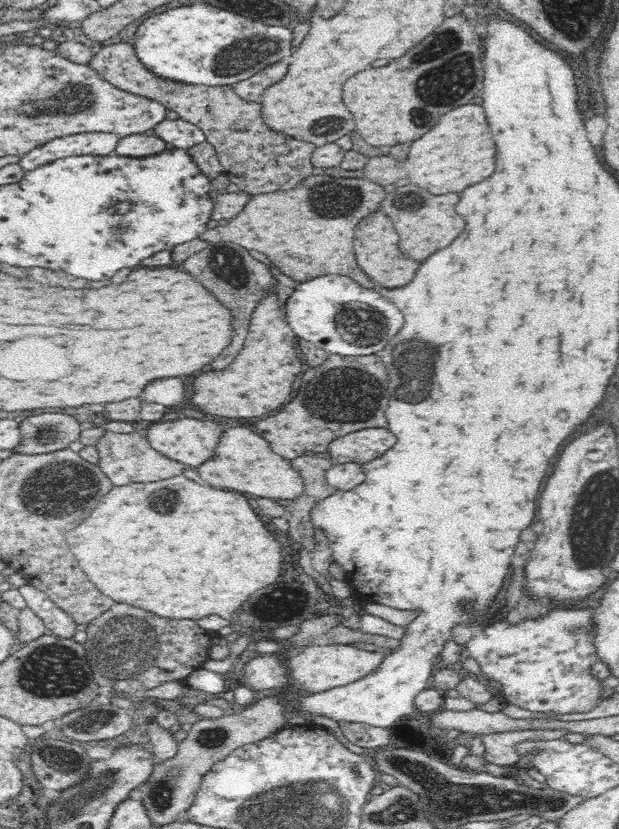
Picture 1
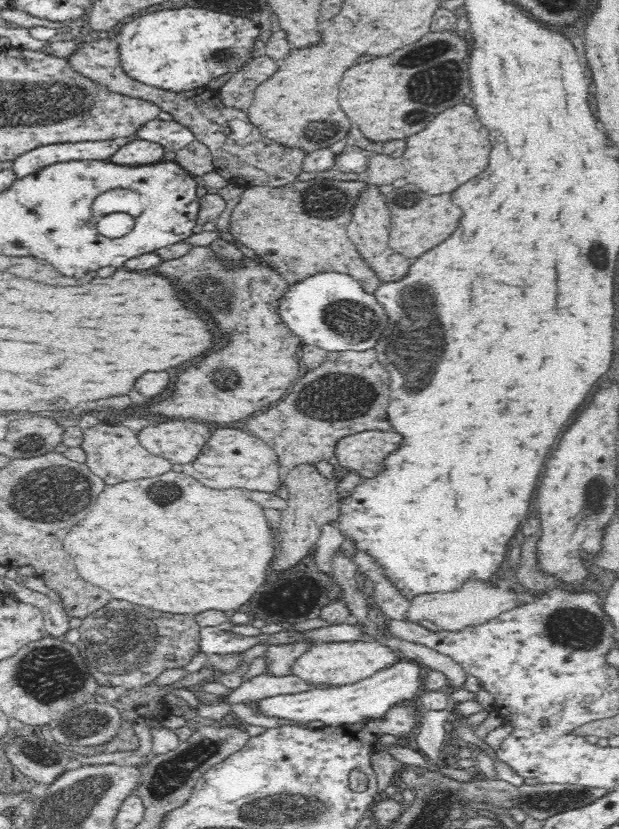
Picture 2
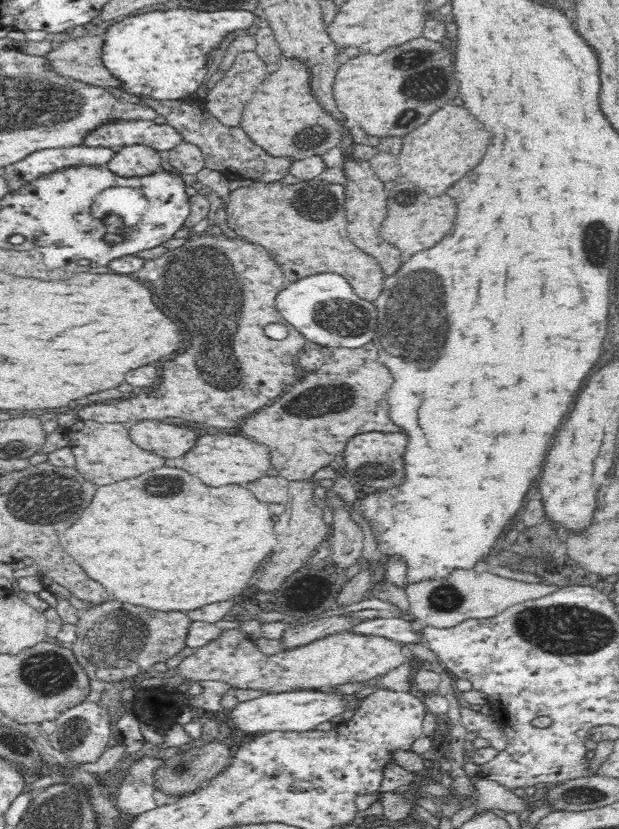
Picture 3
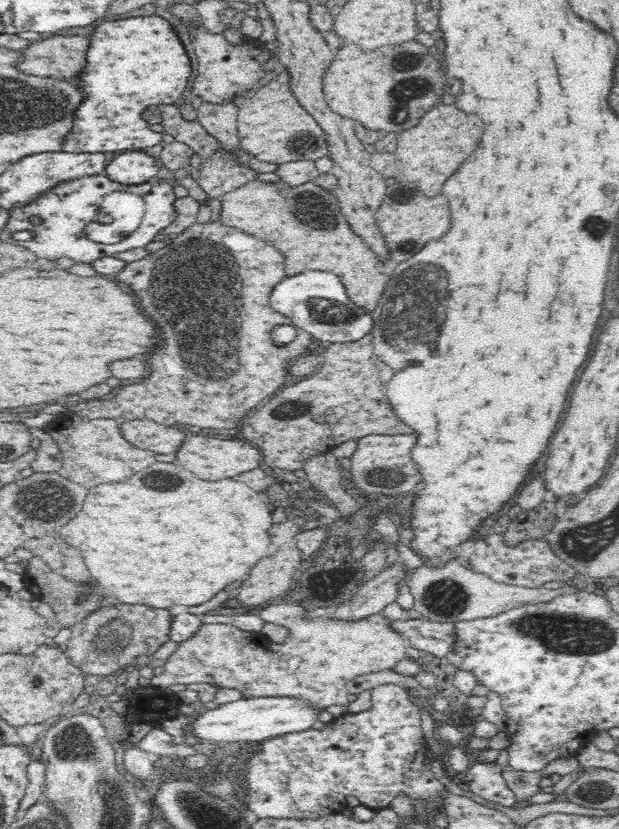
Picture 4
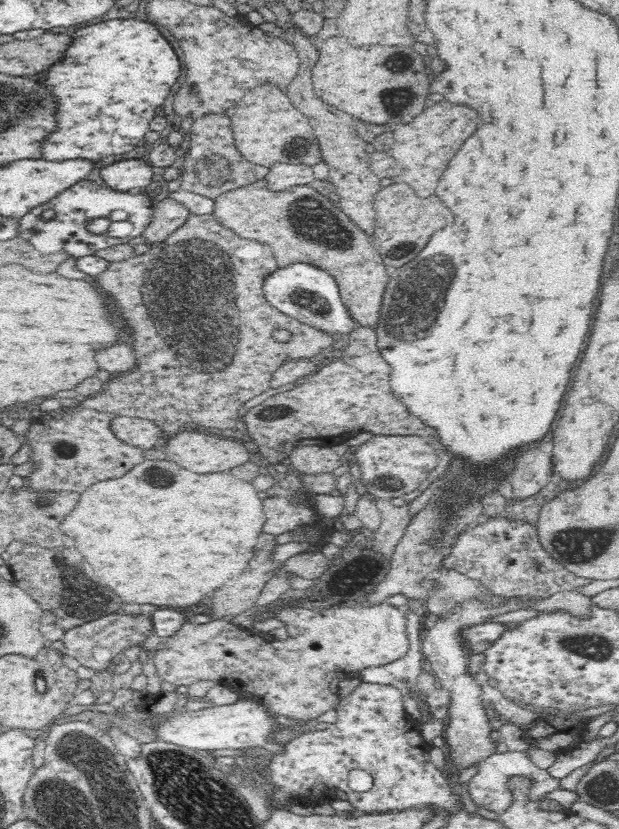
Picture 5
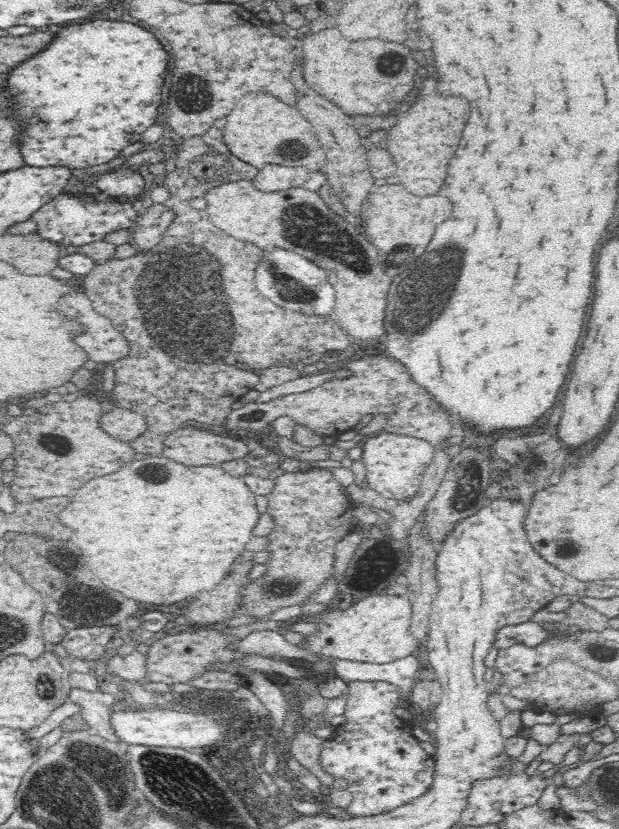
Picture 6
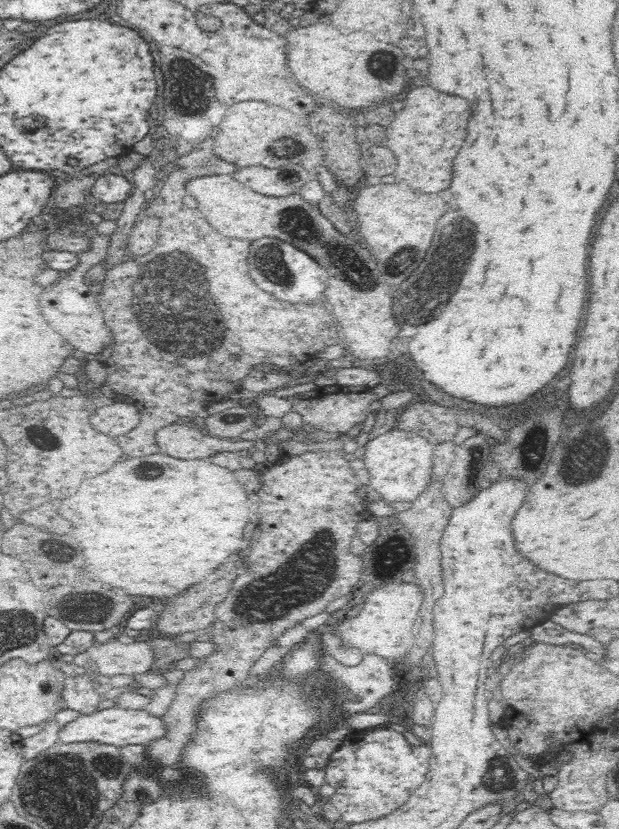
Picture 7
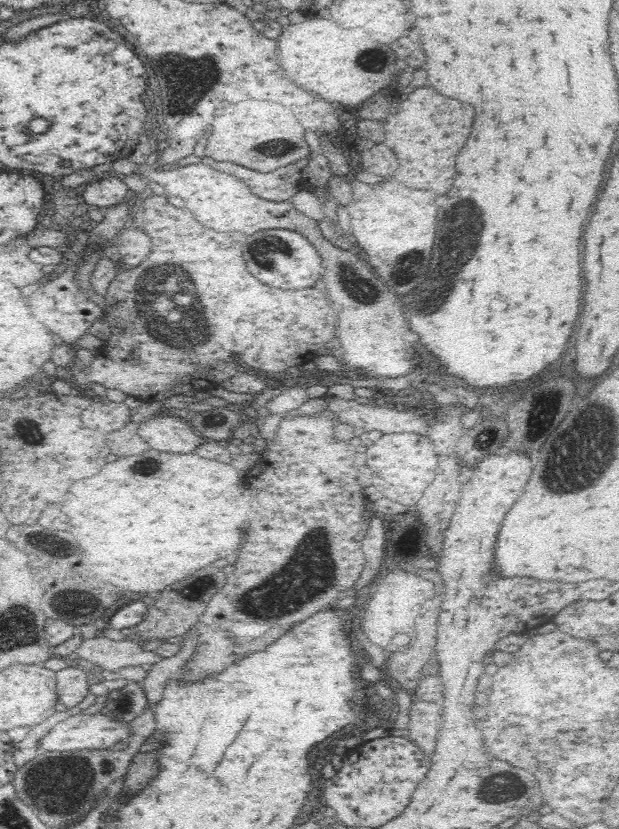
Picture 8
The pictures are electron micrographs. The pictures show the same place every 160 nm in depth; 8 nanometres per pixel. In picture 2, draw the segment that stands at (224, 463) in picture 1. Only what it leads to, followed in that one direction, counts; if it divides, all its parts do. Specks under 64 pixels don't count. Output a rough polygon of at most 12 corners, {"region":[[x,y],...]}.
{"region":[[211,432],[186,474],[208,488],[274,492],[284,472],[261,438]]}

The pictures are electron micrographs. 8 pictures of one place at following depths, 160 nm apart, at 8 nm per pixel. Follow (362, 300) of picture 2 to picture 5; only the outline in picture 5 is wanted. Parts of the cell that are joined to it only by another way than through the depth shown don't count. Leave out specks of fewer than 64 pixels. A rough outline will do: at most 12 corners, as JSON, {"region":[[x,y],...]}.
{"region":[[304,262],[264,280],[280,312],[326,332],[357,326],[325,270]]}

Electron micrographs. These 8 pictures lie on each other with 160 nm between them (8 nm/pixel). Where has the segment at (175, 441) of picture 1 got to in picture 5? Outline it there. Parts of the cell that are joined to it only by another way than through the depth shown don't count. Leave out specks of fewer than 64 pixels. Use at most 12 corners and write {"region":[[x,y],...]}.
{"region":[[112,416],[110,430],[139,450],[163,448],[154,421]]}

